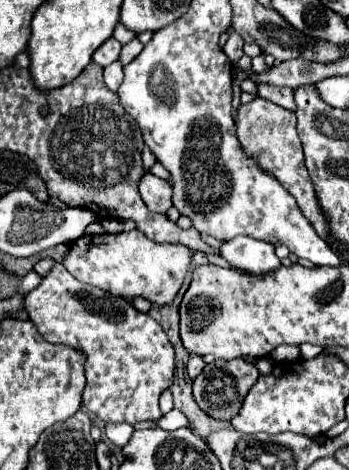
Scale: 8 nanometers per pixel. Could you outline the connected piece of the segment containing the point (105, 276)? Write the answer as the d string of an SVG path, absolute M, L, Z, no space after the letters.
M130 230L120 234L82 236L72 244L62 264L76 280L96 286L108 294L126 298L128 304L132 304L136 296L142 296L154 304L166 306L178 294L188 272L190 258L192 252L186 246L156 244L140 230Z

